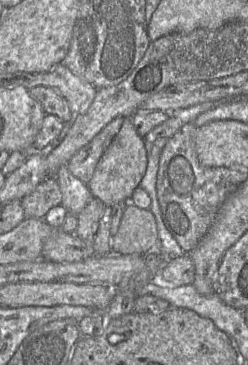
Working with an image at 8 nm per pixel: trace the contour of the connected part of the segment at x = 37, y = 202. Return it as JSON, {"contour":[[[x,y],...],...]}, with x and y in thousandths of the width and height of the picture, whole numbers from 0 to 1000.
{"contour":[[[190,482],[113,534],[85,545],[105,597],[177,600],[190,581],[246,559],[250,529],[222,482]]]}

